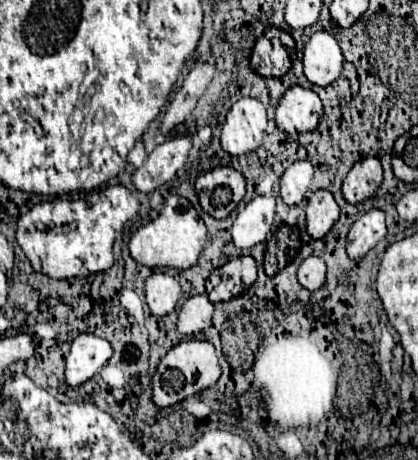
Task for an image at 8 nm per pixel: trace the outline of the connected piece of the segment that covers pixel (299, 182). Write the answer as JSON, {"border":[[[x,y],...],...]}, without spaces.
{"border":[[[296,161],[284,171],[280,181],[280,195],[286,205],[296,205],[304,199],[312,175],[314,175],[314,167],[310,161]]]}

